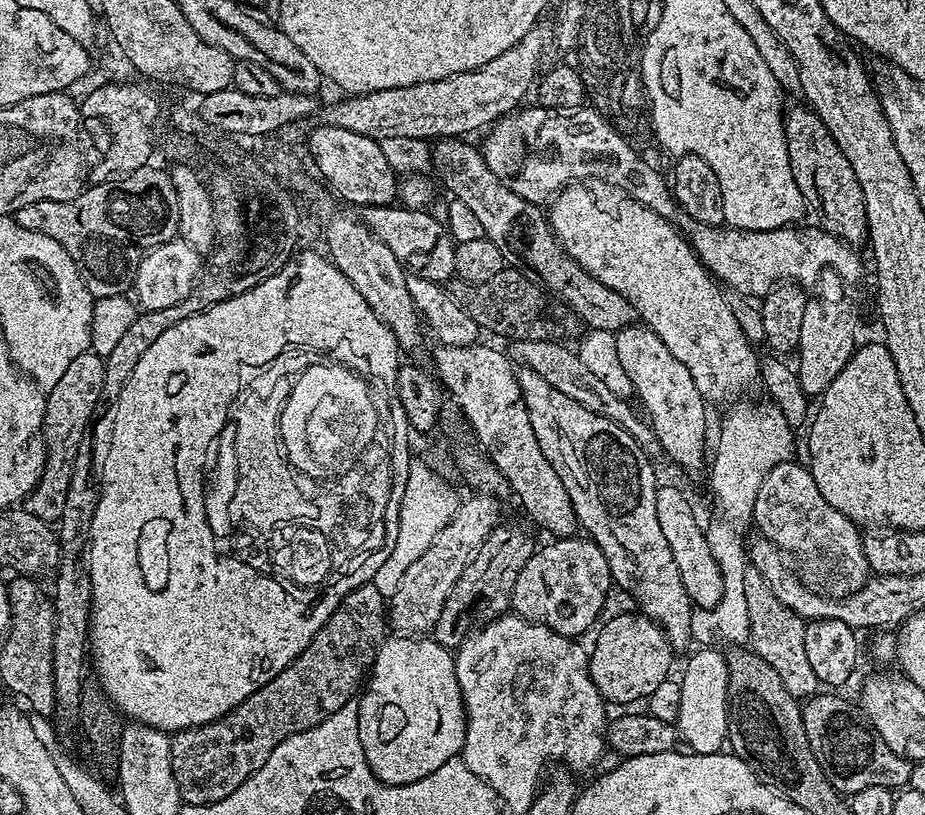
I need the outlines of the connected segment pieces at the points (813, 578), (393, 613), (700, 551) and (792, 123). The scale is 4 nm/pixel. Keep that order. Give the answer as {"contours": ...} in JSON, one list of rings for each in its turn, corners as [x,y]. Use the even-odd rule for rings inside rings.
{"contours":[[[[796,463],[779,464],[762,482],[752,511],[755,527],[760,527],[759,535],[775,544],[781,553],[800,560],[798,575],[807,588],[829,600],[845,600],[862,590],[870,579],[865,545],[860,545],[857,525],[822,498],[811,471]],[[804,536],[817,548],[804,552]]],[[[472,494],[461,508],[459,505],[453,511],[451,521],[433,538],[432,545],[404,571],[398,590],[394,590],[386,604],[387,623],[400,631],[397,633],[428,634],[435,629],[438,614],[442,614],[450,590],[454,590],[454,582],[458,582],[462,570],[501,523],[496,498],[492,494]]],[[[668,484],[657,487],[654,510],[658,510],[658,526],[662,526],[662,535],[670,542],[674,562],[678,564],[678,574],[689,599],[697,609],[711,610],[718,606],[722,598],[722,574],[711,554],[705,550],[706,536],[696,525],[696,512],[688,501],[688,496],[680,488]]],[[[806,106],[787,109],[784,112],[784,137],[794,182],[802,194],[805,209],[816,215],[815,223],[849,246],[865,243],[868,219],[862,188],[858,186],[858,178],[854,178],[850,162],[846,162],[846,154],[842,154],[826,125]]]]}

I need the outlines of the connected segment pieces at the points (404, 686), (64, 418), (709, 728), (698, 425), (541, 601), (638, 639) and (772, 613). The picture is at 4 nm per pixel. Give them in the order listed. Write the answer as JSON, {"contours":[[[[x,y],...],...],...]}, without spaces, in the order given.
{"contours":[[[[388,638],[380,645],[363,689],[364,697],[362,692],[358,700],[358,734],[364,757],[372,773],[383,784],[409,784],[435,776],[438,766],[457,759],[463,753],[466,734],[464,699],[460,696],[453,653],[434,638],[396,639],[400,640]]],[[[91,350],[78,354],[70,366],[66,366],[66,374],[58,378],[58,382],[46,396],[44,405],[44,469],[40,472],[40,481],[29,491],[26,504],[39,520],[55,525],[62,518],[62,509],[66,503],[66,494],[70,487],[70,473],[74,470],[74,457],[78,454],[78,442],[89,435],[88,427],[92,424],[92,415],[100,404],[100,396],[105,395],[104,387],[105,357]]],[[[700,650],[686,664],[680,676],[682,705],[676,728],[656,720],[646,712],[630,714],[609,723],[606,740],[621,757],[641,757],[642,754],[658,754],[675,747],[676,730],[697,755],[716,753],[723,749],[728,735],[728,663],[725,655],[716,650]]],[[[633,326],[615,333],[617,358],[626,372],[631,384],[631,391],[644,403],[648,411],[647,423],[652,426],[652,433],[658,438],[661,453],[669,456],[684,472],[696,472],[705,467],[704,435],[708,432],[708,416],[704,413],[706,401],[694,386],[690,370],[666,350],[662,338],[658,338],[647,326]]],[[[556,538],[545,548],[537,547],[522,566],[510,597],[515,615],[541,624],[563,636],[580,637],[591,623],[600,619],[603,600],[613,585],[610,566],[602,550],[590,538]]],[[[633,614],[607,620],[598,635],[594,654],[588,657],[588,669],[594,686],[609,705],[647,701],[663,680],[669,679],[668,667],[674,650],[668,645],[664,631],[647,616]]],[[[758,570],[745,572],[744,581],[746,582],[746,610],[750,614],[750,630],[752,631],[751,651],[761,656],[776,671],[790,695],[797,698],[815,697],[818,692],[818,681],[814,670],[810,670],[810,660],[806,658],[805,621],[786,606],[782,606],[778,598],[774,598],[774,590],[766,586]]]]}

